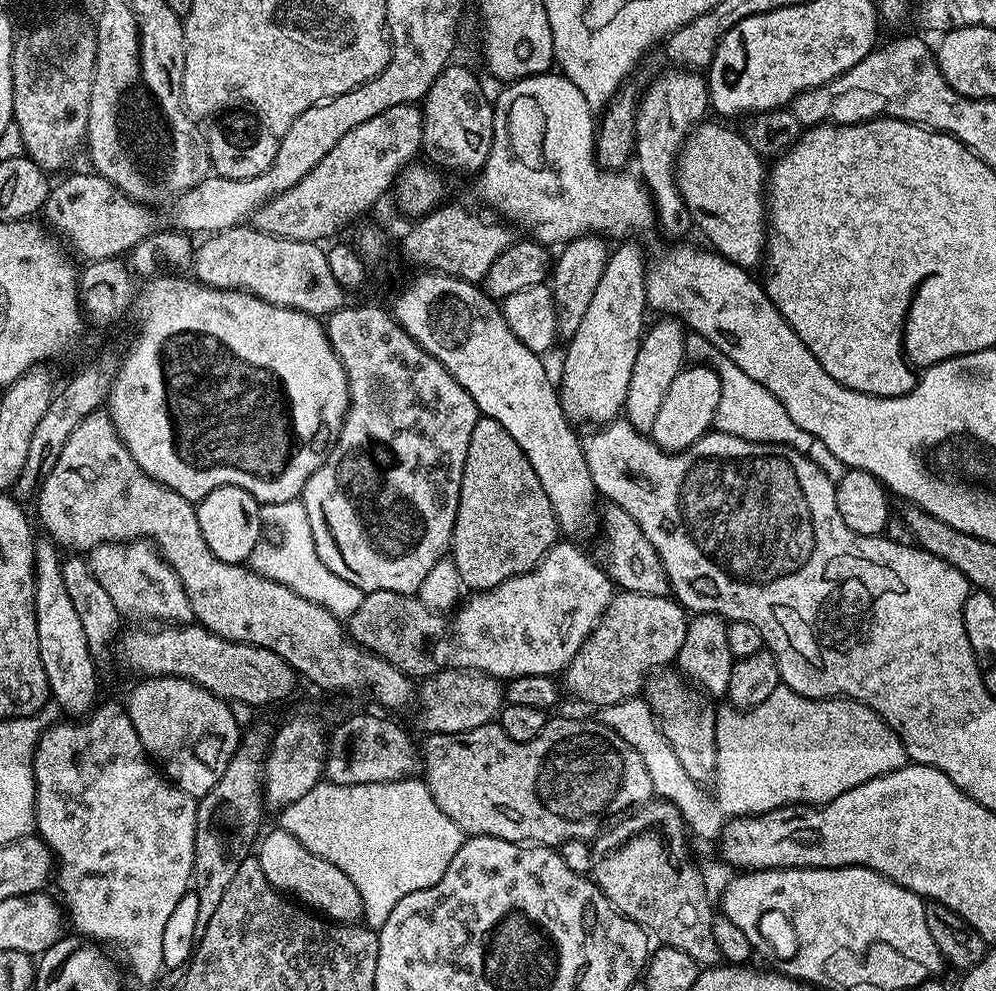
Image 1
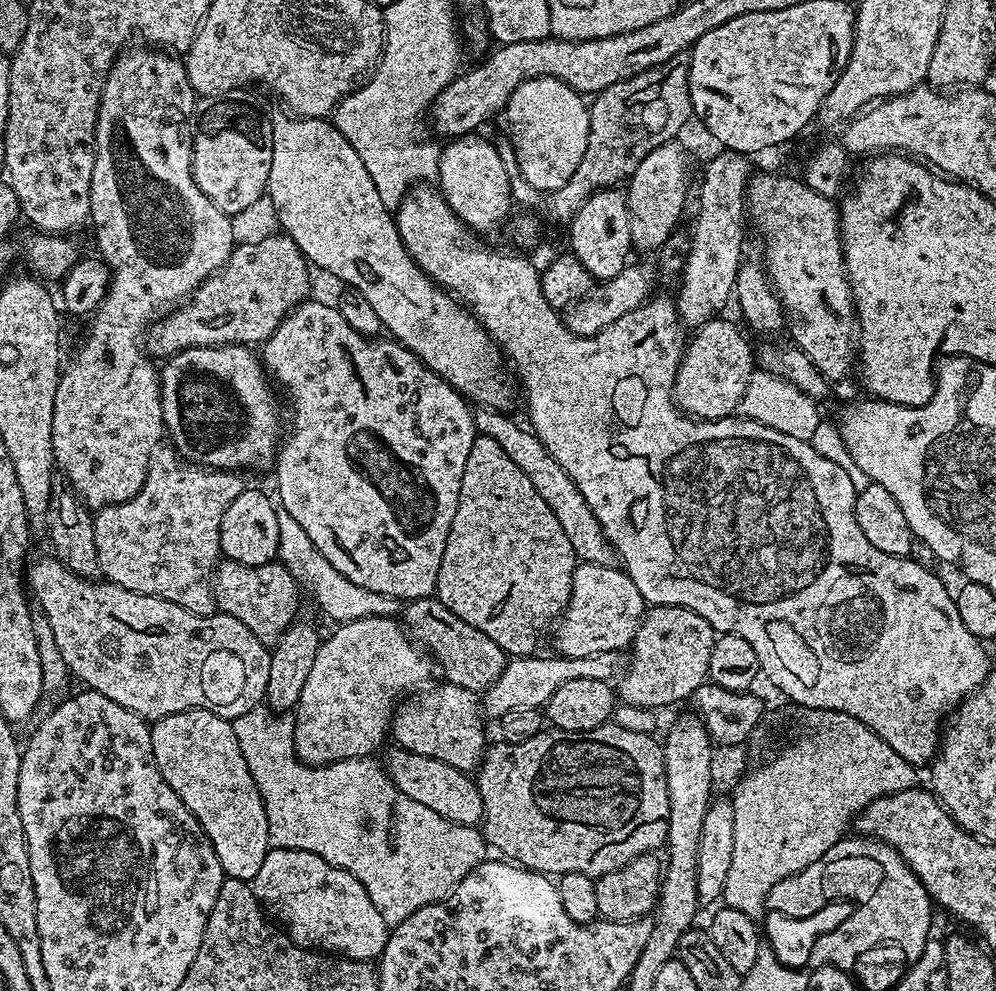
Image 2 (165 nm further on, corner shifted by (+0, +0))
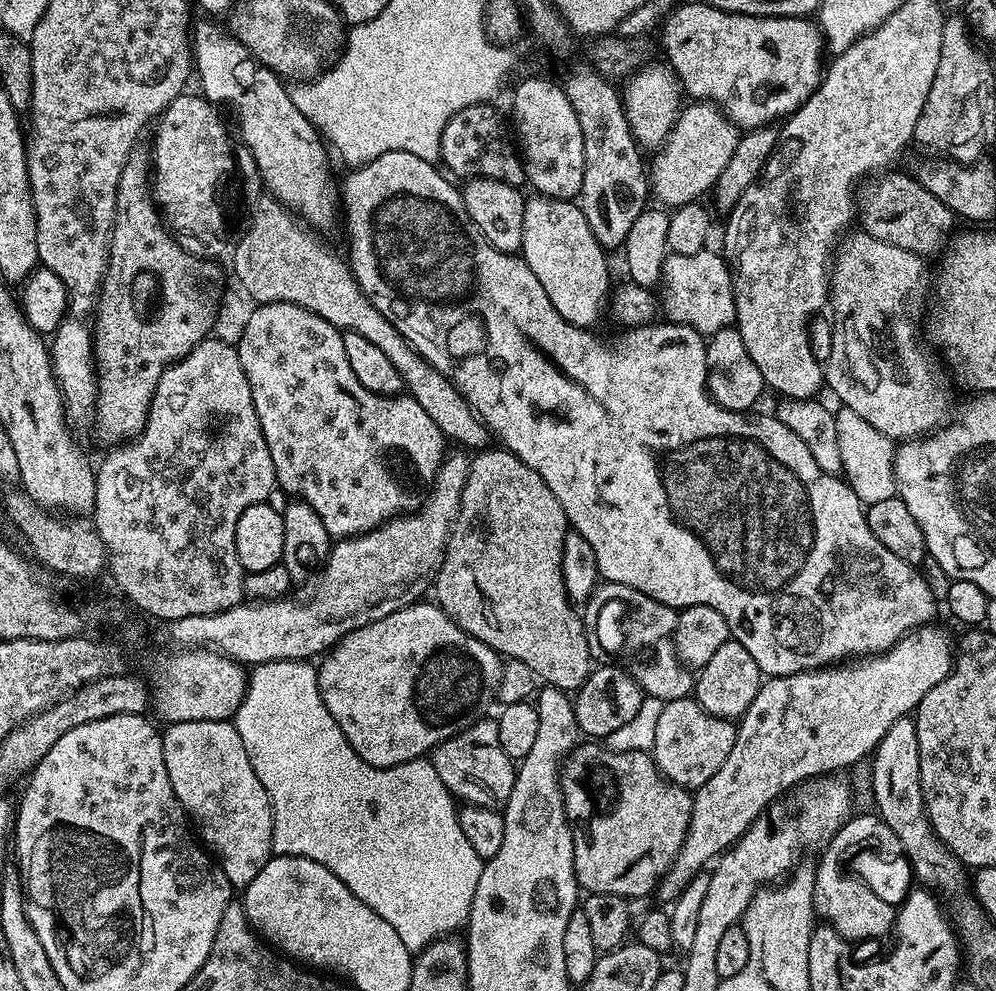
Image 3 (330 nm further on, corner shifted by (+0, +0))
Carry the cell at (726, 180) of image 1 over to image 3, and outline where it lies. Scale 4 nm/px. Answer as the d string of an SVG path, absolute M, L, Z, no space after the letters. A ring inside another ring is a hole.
M852 230L841 239L830 269L830 312L832 308L836 329L832 332L828 360L826 356L822 364L824 384L843 407L854 410L895 442L923 438L937 431L949 419L948 411L952 408L952 392L947 382L932 369L931 358L920 349L924 299L929 299L934 284L928 264L925 257L902 250L902 246L890 246L878 242L869 232Z

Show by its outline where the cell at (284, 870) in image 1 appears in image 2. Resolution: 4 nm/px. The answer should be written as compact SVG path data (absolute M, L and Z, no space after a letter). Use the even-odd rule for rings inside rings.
M269 847L262 867L250 883L261 905L273 917L277 916L275 919L286 929L288 937L301 948L335 954L345 960L379 961L390 925L378 914L378 906L370 902L366 886L354 874L330 866L326 858L306 850Z

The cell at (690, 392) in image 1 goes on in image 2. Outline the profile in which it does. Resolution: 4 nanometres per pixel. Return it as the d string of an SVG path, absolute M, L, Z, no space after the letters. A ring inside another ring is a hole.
M717 318L706 322L701 328L695 329L687 341L684 356L674 378L672 387L672 402L681 412L700 418L707 414L712 418L731 416L739 409L742 394L746 394L746 386L754 371L754 348L748 345L746 337L740 333L740 328L732 320Z

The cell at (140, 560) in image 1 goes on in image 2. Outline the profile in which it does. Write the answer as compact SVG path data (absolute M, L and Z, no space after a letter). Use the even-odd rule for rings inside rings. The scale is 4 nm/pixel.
M171 443L153 448L146 482L134 498L121 504L107 504L94 516L94 546L98 546L98 562L103 579L138 594L150 594L174 602L190 614L210 616L217 611L212 596L212 577L222 559L220 531L222 514L230 510L230 502L246 490L239 471L219 468L201 468L183 460Z

